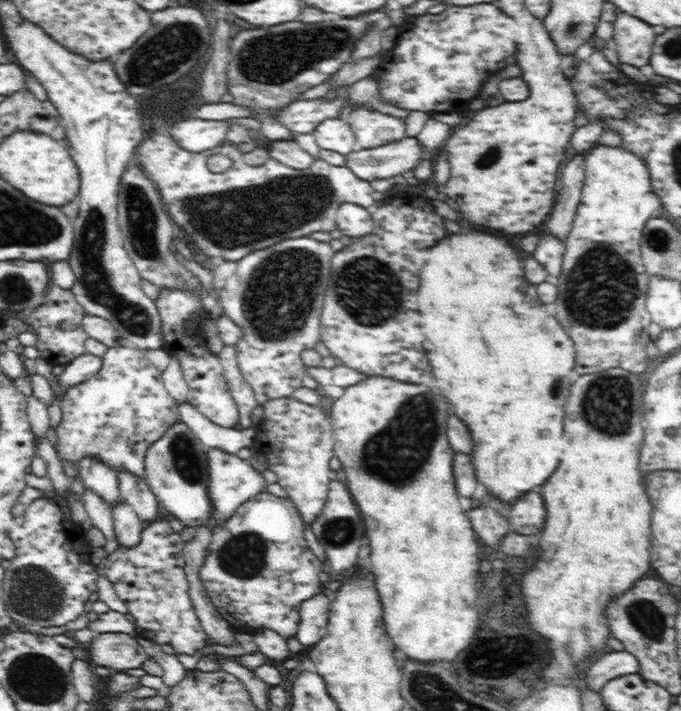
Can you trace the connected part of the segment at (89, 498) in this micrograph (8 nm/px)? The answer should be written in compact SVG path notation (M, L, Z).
M86 489L82 495L83 503L89 518L94 527L98 527L107 538L104 550L110 555L114 550L118 550L117 540L114 539L112 520L112 507L106 504L100 496L94 494L91 490Z

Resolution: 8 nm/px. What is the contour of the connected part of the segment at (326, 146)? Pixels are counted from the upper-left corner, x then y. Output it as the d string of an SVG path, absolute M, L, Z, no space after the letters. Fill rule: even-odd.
M326 119L312 132L315 142L322 150L330 150L342 155L357 149L355 134L347 121Z

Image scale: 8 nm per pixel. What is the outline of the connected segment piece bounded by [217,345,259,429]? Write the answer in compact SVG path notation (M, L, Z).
M224 345L217 355L223 366L223 373L227 380L229 391L239 410L239 423L243 426L243 429L249 428L253 426L250 414L259 405L259 402L255 399L251 386L243 379L239 372L235 347Z

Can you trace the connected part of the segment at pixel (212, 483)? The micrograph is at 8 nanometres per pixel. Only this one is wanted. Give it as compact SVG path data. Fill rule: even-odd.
M208 448L206 449L206 458L209 471L208 492L214 507L212 519L226 522L241 504L260 494L266 484L262 474L236 454L228 454L217 448Z

